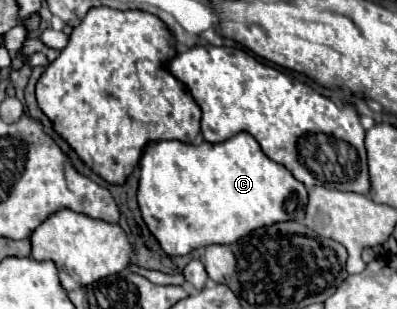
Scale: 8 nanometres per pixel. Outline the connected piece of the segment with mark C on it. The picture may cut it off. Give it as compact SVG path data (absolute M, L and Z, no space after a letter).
M237 133L223 143L185 145L181 141L159 141L147 145L143 151L139 179L139 207L143 221L153 237L159 241L167 255L187 255L193 249L207 245L231 245L263 225L275 225L279 221L303 221L307 207L307 189L297 181L283 165L271 161L249 133Z

